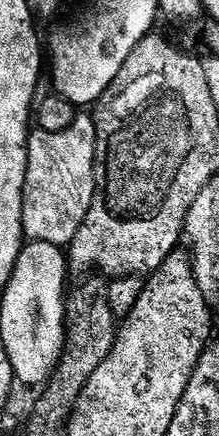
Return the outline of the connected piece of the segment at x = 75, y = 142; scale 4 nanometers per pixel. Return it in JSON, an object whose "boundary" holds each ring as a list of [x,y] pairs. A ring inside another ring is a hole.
{"boundary":[[[80,114],[68,130],[49,132],[35,127],[26,137],[26,177],[22,191],[22,230],[27,241],[73,245],[92,206],[94,155],[98,131],[93,115]]]}

